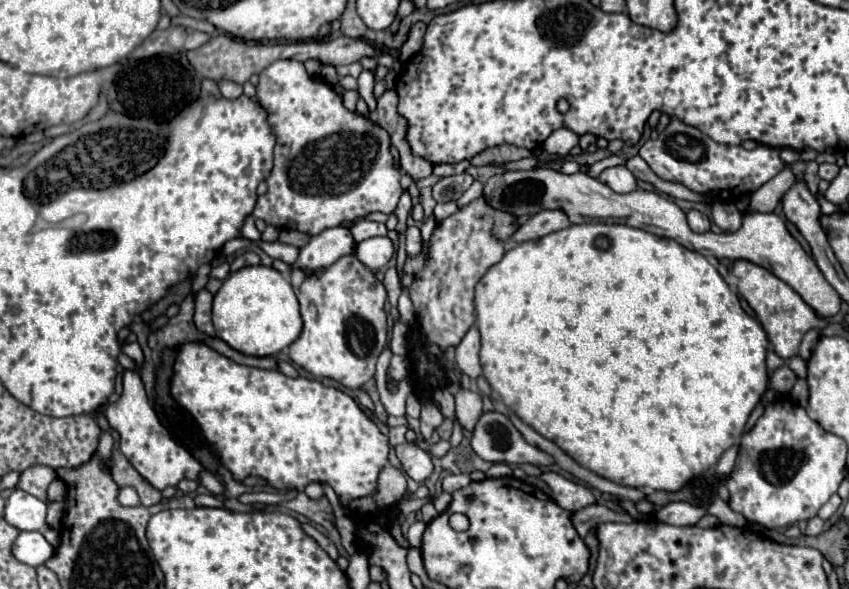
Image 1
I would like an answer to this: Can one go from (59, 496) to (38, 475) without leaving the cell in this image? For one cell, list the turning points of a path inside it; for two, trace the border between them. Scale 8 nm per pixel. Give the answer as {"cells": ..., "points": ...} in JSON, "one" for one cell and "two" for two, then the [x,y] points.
{"cells":"two","points":[[46,501],[49,484],[51,484],[53,480],[58,479]]}

